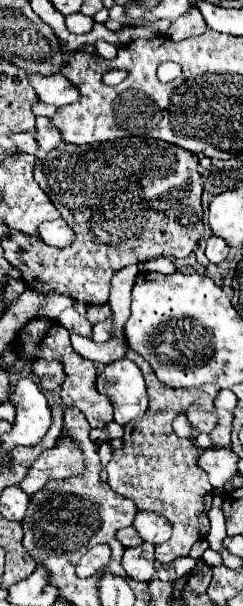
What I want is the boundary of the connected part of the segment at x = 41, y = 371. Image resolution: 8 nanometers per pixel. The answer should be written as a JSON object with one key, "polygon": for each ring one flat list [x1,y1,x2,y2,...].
{"polygon":[[37,360,33,362,33,374,41,380,41,388,53,390,59,388,65,381,63,366,59,362,47,362,47,360]]}

